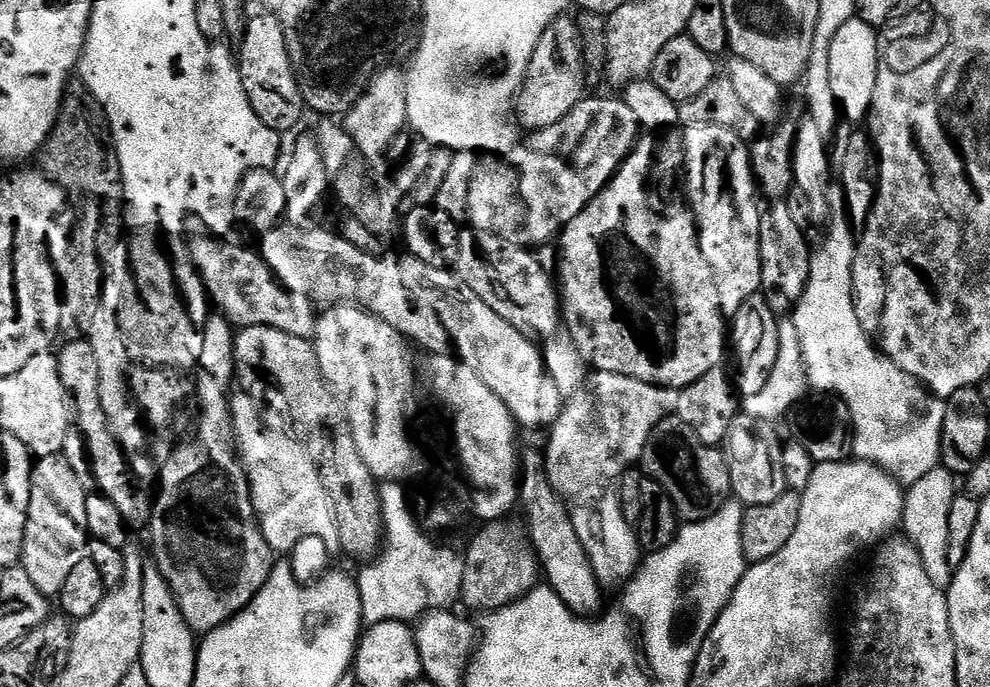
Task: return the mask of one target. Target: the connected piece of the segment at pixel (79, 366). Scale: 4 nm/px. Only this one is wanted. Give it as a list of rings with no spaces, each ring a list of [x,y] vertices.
[[[84,338],[72,343],[65,343],[63,347],[64,349],[58,352],[61,380],[71,390],[70,393],[75,401],[75,411],[78,413],[78,428],[84,431],[84,436],[88,439],[88,452],[96,459],[96,484],[100,492],[108,488],[108,492],[113,491],[114,494],[121,497],[125,491],[124,485],[120,481],[120,472],[128,469],[130,464],[128,460],[124,460],[126,452],[108,426],[95,354],[92,352],[89,341]]]

